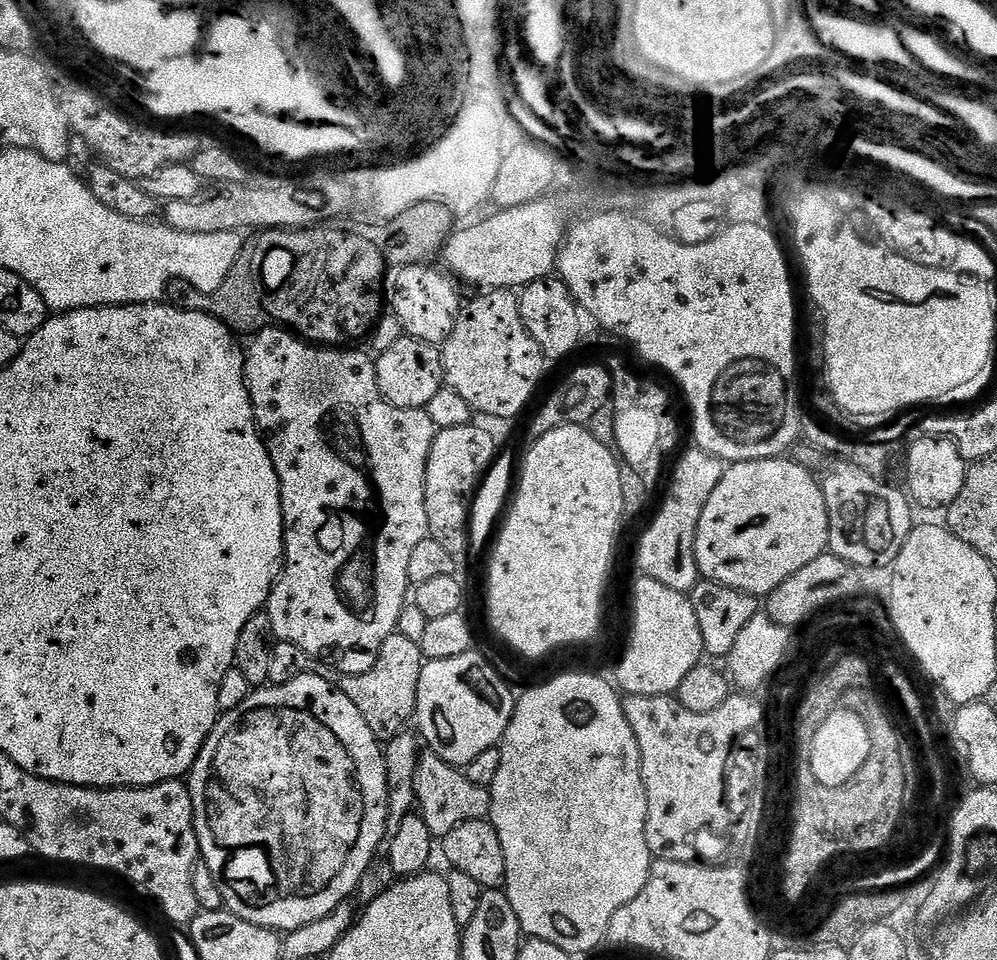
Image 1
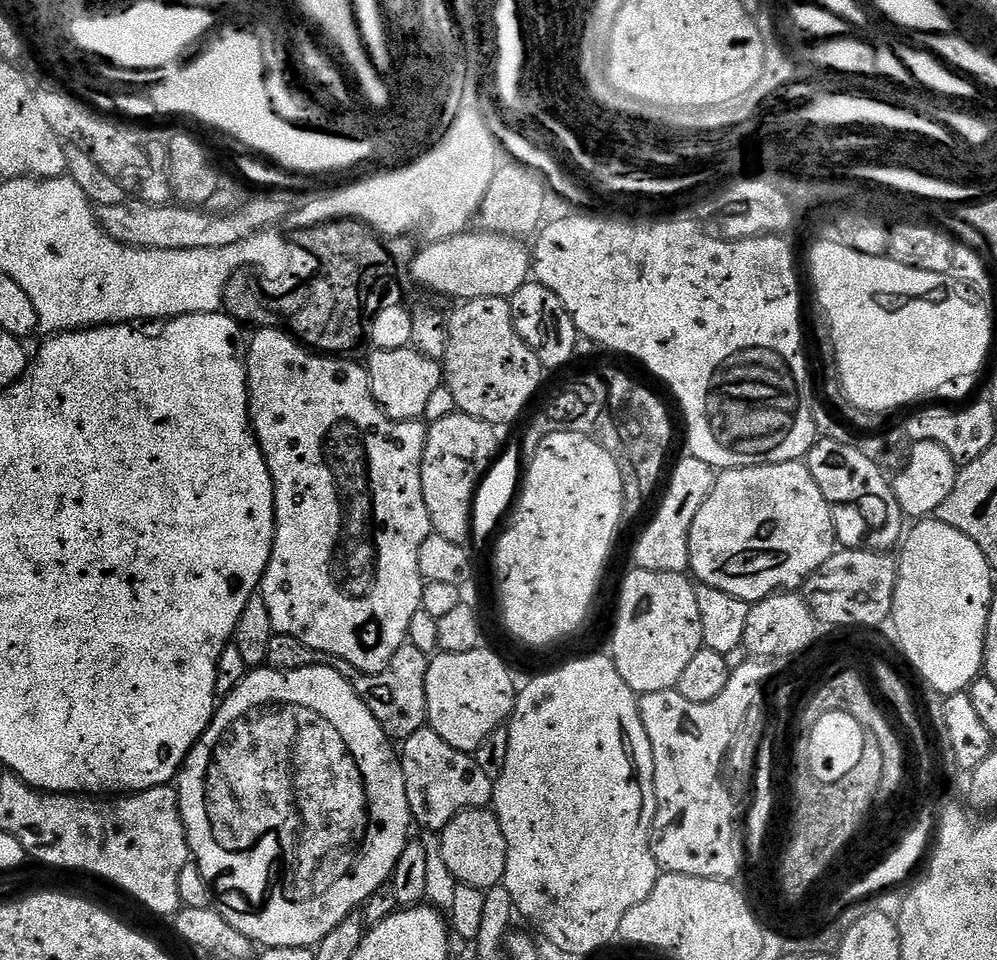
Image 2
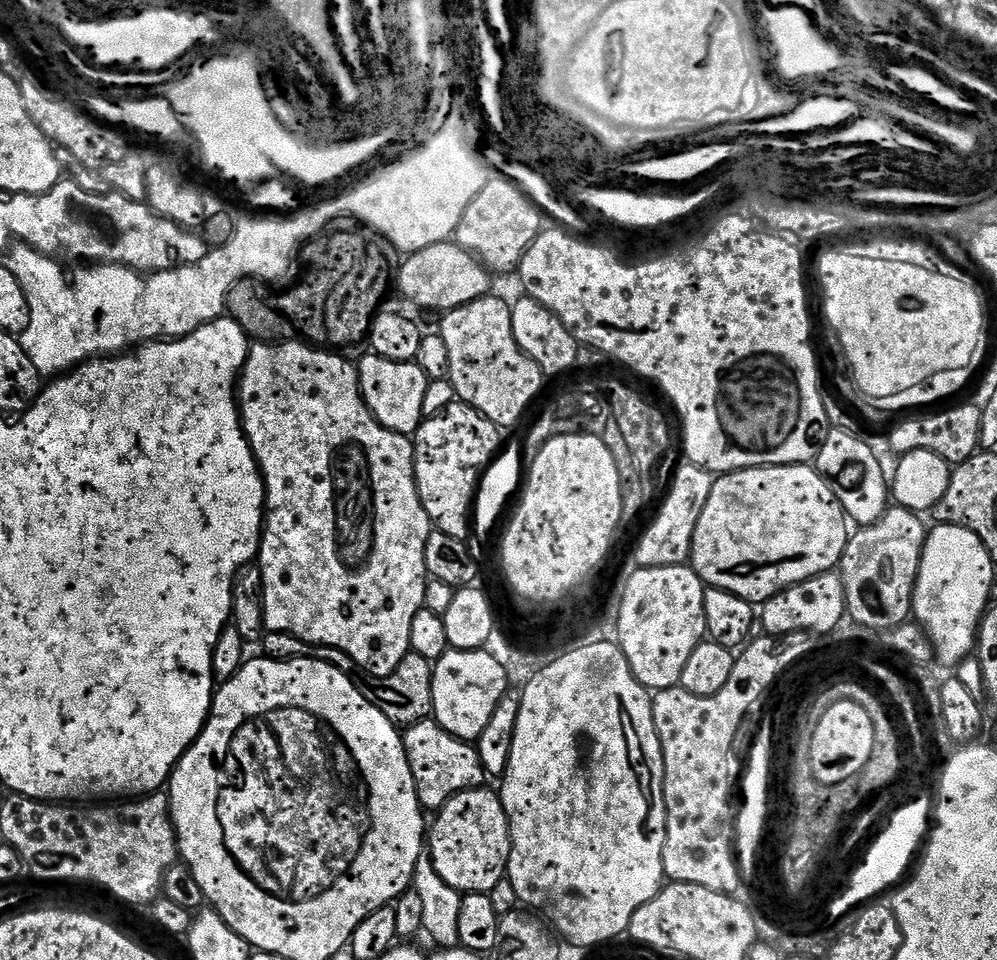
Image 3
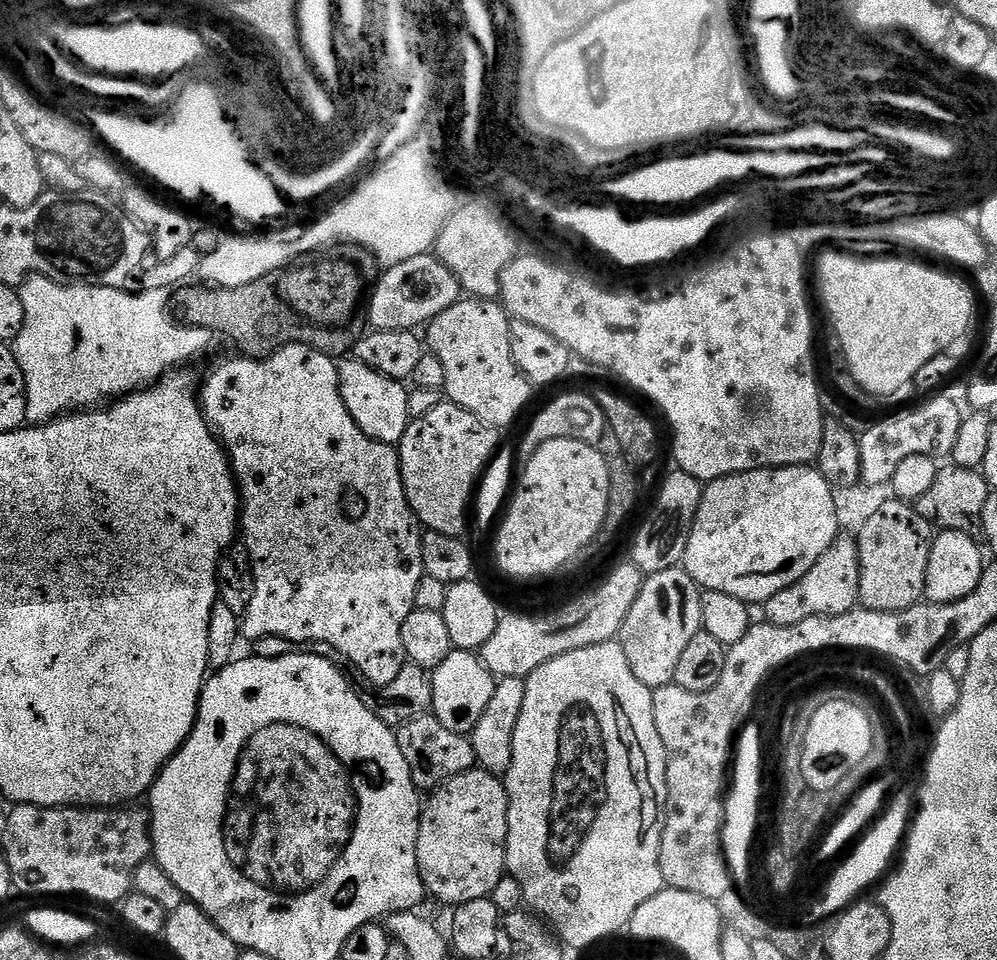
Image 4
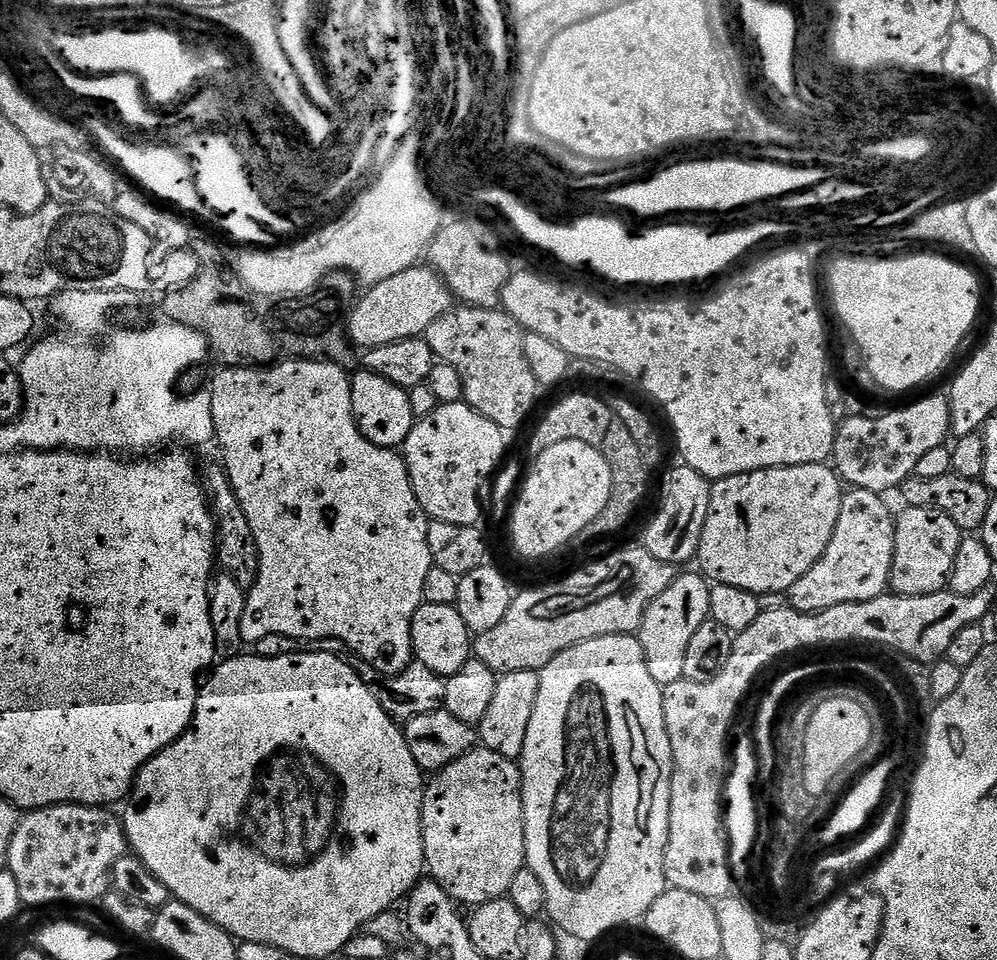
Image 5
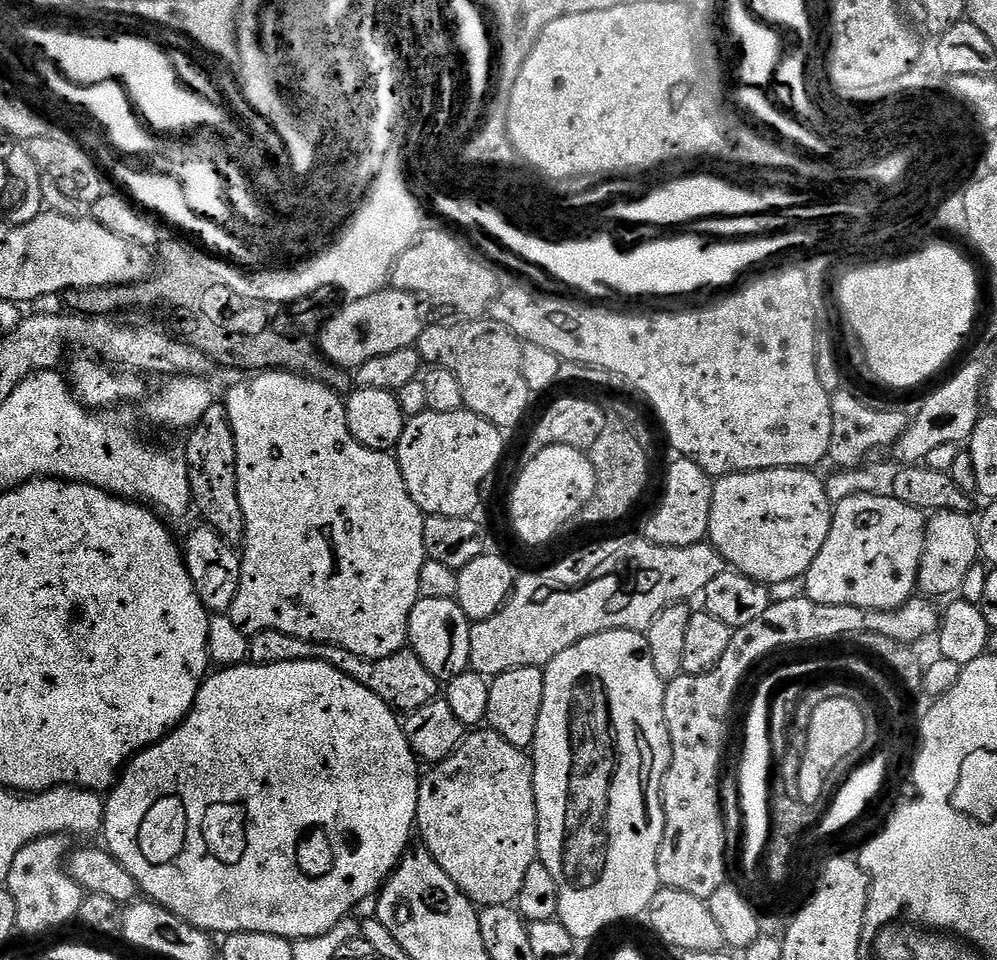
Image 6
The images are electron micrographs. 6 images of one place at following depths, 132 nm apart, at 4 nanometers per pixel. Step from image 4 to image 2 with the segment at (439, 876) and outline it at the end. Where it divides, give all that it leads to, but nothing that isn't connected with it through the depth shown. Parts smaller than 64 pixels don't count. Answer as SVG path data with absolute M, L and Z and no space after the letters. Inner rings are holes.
M471 808L455 816L439 833L443 861L458 884L481 890L497 887L506 870L506 838L495 811Z

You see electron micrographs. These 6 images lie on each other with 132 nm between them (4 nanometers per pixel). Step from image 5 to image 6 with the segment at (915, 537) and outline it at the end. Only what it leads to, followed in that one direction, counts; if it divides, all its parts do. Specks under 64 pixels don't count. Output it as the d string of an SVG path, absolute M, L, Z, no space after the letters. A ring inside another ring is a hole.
M937 512L927 521L924 529L924 549L916 579L917 589L928 598L955 597L962 582L966 582L966 574L970 574L970 570L980 559L977 521L967 512Z

